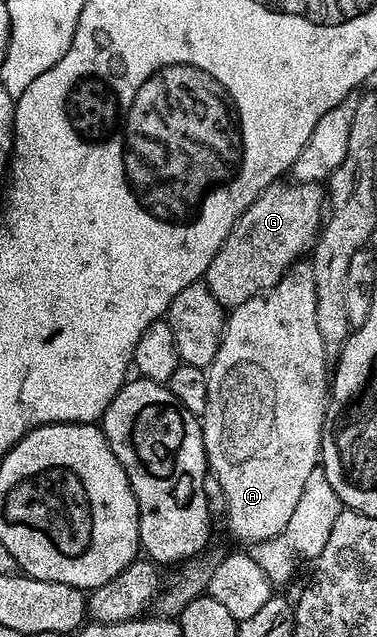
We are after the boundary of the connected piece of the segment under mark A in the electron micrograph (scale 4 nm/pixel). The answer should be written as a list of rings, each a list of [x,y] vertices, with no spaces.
[[[299,260],[286,271],[285,276],[265,294],[248,300],[244,304],[233,307],[226,319],[226,327],[220,340],[220,348],[216,352],[216,360],[208,368],[208,408],[200,415],[202,423],[202,439],[206,449],[208,470],[220,482],[227,501],[225,525],[230,525],[230,534],[242,542],[257,544],[269,542],[277,538],[288,524],[292,512],[296,512],[296,503],[304,492],[304,484],[308,484],[308,476],[319,469],[322,456],[322,435],[326,421],[326,407],[328,405],[328,359],[324,352],[324,340],[320,340],[320,328],[316,325],[316,280],[312,276],[309,261]]]

